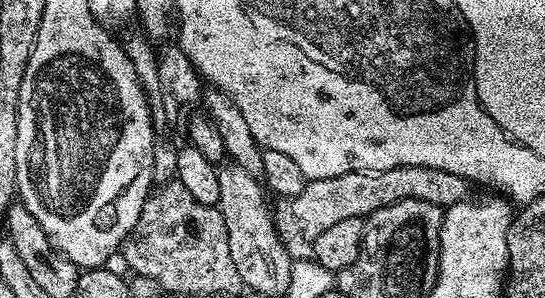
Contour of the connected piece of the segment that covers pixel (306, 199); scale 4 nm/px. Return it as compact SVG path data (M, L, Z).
M397 166L393 170L381 170L380 172L337 174L333 178L308 180L307 185L296 196L276 199L273 204L273 219L275 229L279 231L279 235L284 241L307 240L307 242L313 242L323 231L332 228L336 222L342 222L345 218L363 220L385 206L393 206L393 202L420 200L421 202L433 202L438 208L446 210L451 205L468 199L467 188L469 189L468 181L461 179L457 174L449 174L449 170L439 170L433 166Z

